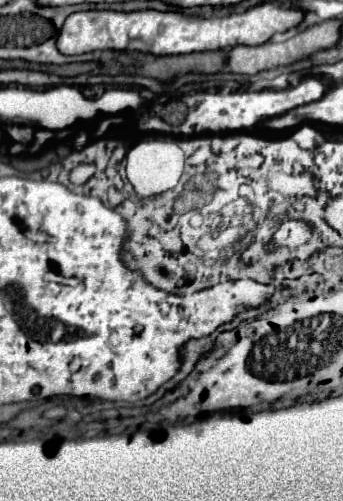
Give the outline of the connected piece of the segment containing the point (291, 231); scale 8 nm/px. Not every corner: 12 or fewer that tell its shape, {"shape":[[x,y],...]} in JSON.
{"shape":[[284,219],[266,245],[268,253],[312,239],[304,219]]}

